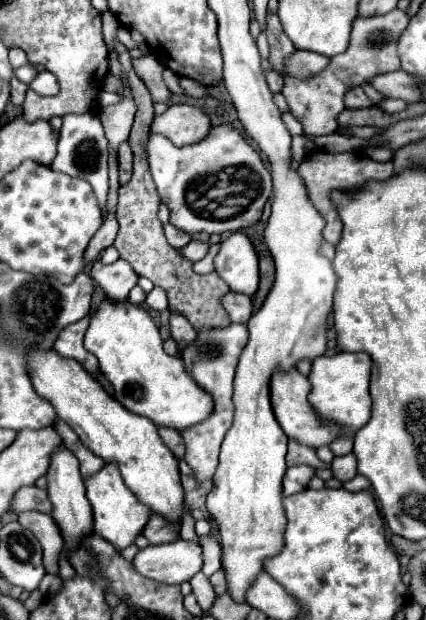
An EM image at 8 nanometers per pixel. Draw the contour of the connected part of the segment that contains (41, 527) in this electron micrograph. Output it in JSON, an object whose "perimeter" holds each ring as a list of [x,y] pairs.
{"perimeter":[[[24,511],[18,515],[18,521],[26,529],[30,529],[38,537],[38,541],[42,543],[46,573],[58,571],[58,555],[62,553],[64,541],[62,541],[56,521],[50,515],[40,513],[40,511]]]}

